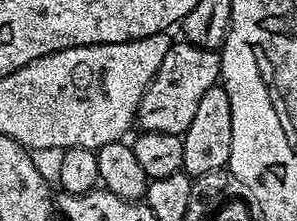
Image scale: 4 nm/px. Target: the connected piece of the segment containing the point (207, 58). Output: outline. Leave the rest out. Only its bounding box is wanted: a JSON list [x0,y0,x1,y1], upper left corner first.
[136,39,221,135]

